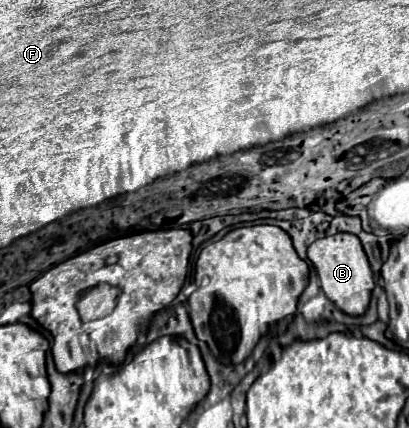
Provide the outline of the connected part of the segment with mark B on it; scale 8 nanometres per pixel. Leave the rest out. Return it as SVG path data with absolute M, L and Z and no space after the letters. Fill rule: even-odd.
M338 232L334 236L324 236L308 246L308 258L314 264L322 290L342 312L350 316L360 316L366 312L370 294L374 288L374 276L366 258L366 252L358 240L358 236L348 232Z

